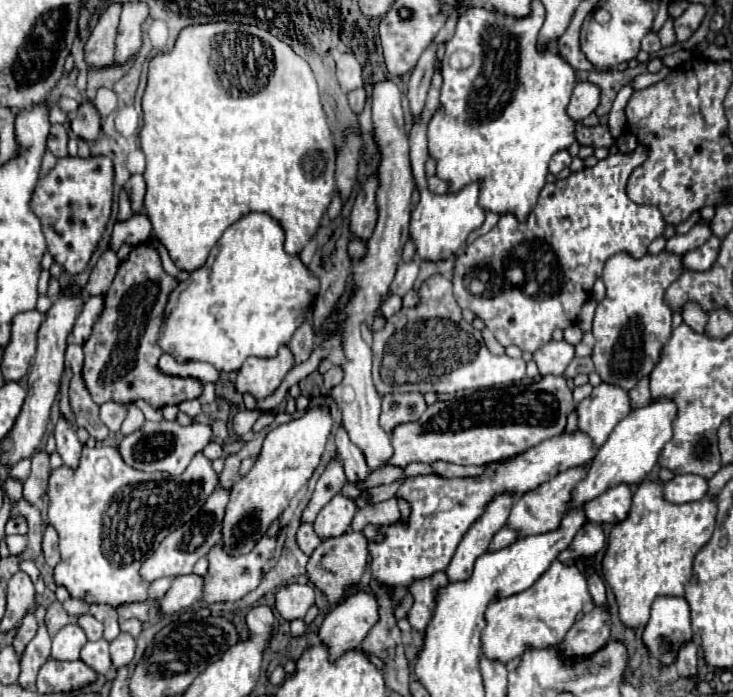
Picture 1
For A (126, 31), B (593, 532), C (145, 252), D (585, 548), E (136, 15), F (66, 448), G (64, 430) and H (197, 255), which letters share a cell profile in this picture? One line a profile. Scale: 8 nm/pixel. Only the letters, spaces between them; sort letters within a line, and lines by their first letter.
A E
B D
C
F G
H

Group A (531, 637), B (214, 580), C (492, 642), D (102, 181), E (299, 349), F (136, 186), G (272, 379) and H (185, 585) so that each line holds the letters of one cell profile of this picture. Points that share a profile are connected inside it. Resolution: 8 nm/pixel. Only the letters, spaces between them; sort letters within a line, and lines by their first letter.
A C
B
D
E
F
G
H

